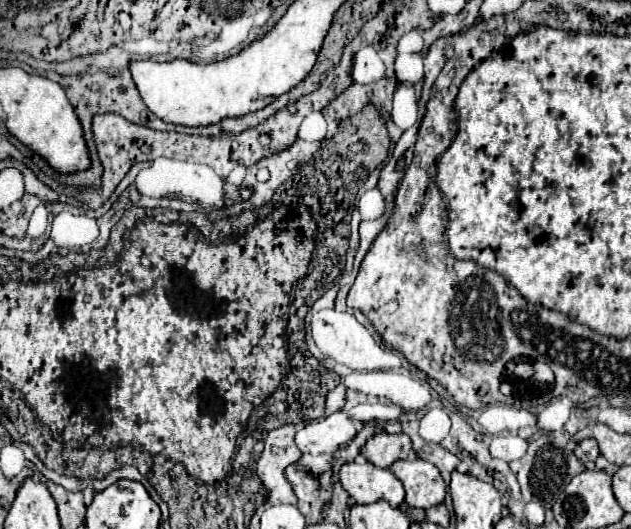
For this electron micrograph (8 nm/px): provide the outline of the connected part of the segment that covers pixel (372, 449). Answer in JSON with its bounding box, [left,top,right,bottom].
[361,431,411,467]

